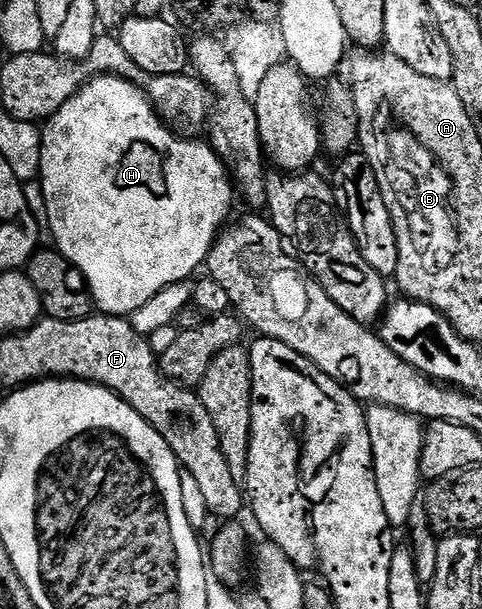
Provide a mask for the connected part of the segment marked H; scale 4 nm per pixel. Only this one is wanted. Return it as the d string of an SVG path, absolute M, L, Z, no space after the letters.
M100 75L92 77L82 89L76 91L67 102L58 109L46 122L42 130L41 167L38 180L43 187L45 199L45 222L51 228L54 248L83 276L86 288L89 290L94 308L100 314L112 317L127 317L138 309L143 309L162 289L183 281L186 277L194 278L198 269L204 268L207 256L215 245L217 234L228 224L227 216L231 213L231 193L233 197L233 182L214 149L206 140L188 139L176 135L164 125L158 113L152 109L150 101L142 90L136 88L131 81L123 77L108 77Z

